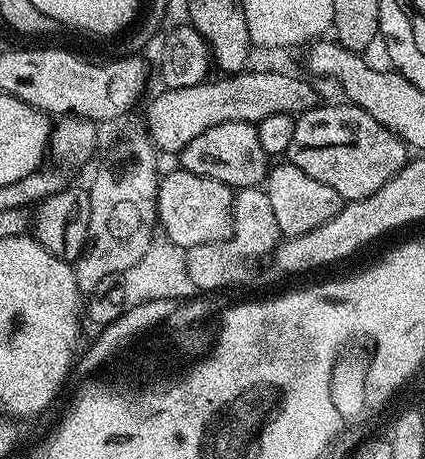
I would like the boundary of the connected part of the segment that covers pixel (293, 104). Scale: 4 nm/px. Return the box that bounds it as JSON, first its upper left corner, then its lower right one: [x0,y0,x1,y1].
[145,69,320,153]

